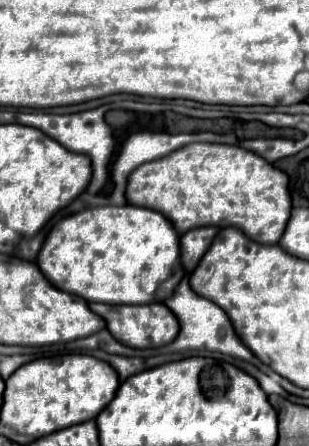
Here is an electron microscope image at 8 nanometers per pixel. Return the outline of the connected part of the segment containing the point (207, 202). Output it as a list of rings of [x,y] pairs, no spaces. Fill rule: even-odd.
[[[202,142],[186,144],[186,148],[178,148],[178,152],[174,150],[164,158],[138,166],[128,176],[126,202],[132,206],[150,208],[164,214],[172,222],[178,234],[184,234],[200,226],[218,226],[218,228],[236,226],[242,232],[246,232],[250,240],[258,244],[278,244],[292,210],[284,172],[278,172],[270,162],[262,160],[258,154],[244,150],[240,146],[202,144]]]

